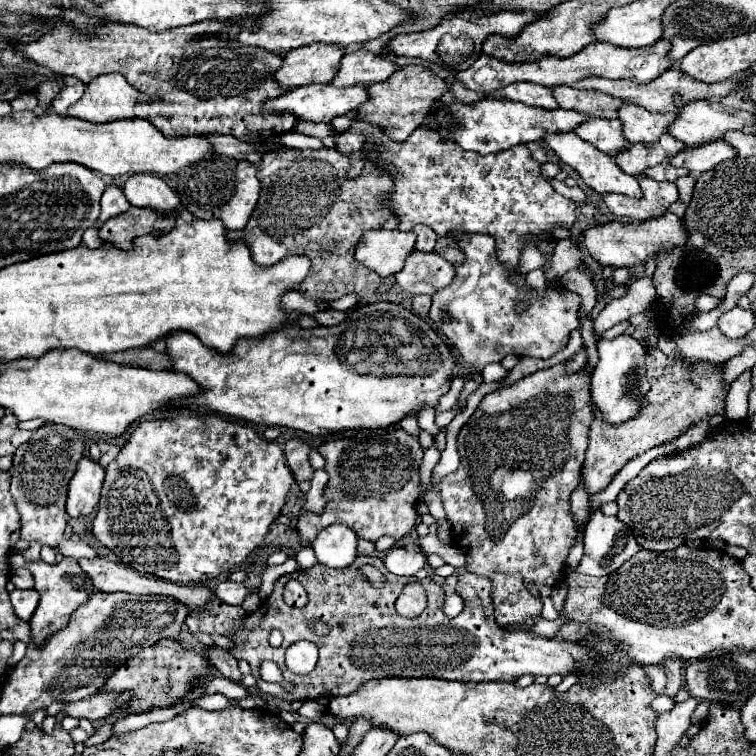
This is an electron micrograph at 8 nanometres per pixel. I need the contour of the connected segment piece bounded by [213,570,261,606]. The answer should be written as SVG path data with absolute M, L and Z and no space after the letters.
M251 570L249 572L249 580L245 584L237 584L237 582L231 582L231 580L223 580L223 582L217 582L215 584L215 596L225 602L225 604L231 604L231 606L241 606L245 596L249 594L251 588L259 588L259 572Z

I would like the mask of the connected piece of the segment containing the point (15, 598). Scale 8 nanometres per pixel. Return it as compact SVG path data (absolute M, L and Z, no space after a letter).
M13 590L11 592L11 604L15 608L15 614L21 620L29 620L37 608L39 594L35 590Z

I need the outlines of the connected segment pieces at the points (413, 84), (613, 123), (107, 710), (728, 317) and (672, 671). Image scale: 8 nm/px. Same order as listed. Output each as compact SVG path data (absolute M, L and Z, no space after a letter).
M423 66L399 68L391 78L387 78L387 82L367 84L365 88L369 92L369 98L357 110L355 120L379 126L383 134L387 134L395 142L405 142L409 134L423 122L423 116L431 110L435 98L439 100L449 90L449 86L439 76L435 76L431 70Z
M589 118L583 126L575 126L573 132L611 156L629 146L621 134L621 122L615 118Z
M95 694L95 696L89 696L89 698L83 698L79 702L71 702L63 708L63 714L65 716L71 716L71 718L77 718L77 720L103 720L105 716L113 714L113 710L123 702L123 700L129 700L131 694Z
M735 306L729 312L721 314L717 326L727 338L743 338L747 332L755 328L755 316L753 312Z
M667 658L663 662L663 668L665 668L665 674L667 674L667 686L665 686L663 694L669 696L669 698L675 698L675 694L683 686L683 672L681 672L683 660L679 660L679 658Z

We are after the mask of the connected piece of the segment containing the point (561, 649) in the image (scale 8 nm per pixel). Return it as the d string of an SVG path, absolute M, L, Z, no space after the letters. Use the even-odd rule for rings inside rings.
M359 556L359 558L355 558L355 562L351 566L339 568L339 570L337 568L323 568L321 564L315 564L309 570L297 570L297 572L293 572L289 576L281 576L277 580L271 596L265 598L255 612L245 614L241 624L237 628L233 628L231 634L227 634L227 638L235 644L227 652L233 654L237 660L245 658L249 662L251 672L257 678L257 688L261 692L271 694L275 698L283 698L287 702L291 702L291 700L317 700L317 698L323 698L327 694L329 696L347 696L347 694L353 694L363 682L373 680L373 678L381 678L381 676L409 676L409 678L431 676L431 678L459 680L459 682L483 682L483 680L513 682L513 680L517 680L523 674L533 674L533 676L537 676L537 674L545 674L545 676L563 674L565 676L565 674L569 674L573 670L583 670L583 672L595 670L595 656L589 650L585 650L579 644L575 644L575 642L555 640L555 638L539 638L539 636L533 636L533 634L523 632L523 630L509 630L509 628L497 626L497 622L493 618L493 606L491 606L491 582L487 578L483 578L483 576L477 576L477 574L471 574L471 572L465 572L465 574L459 576L457 594L465 600L465 608L463 608L463 612L457 618L451 618L451 620L443 616L443 598L445 598L443 586L439 586L431 578L419 580L419 584L425 588L427 600L429 600L427 608L423 610L423 614L417 616L417 618L403 618L401 614L397 614L395 602L397 602L397 596L401 594L401 590L403 590L403 586L407 582L409 582L407 578L399 578L399 576L393 576L391 572L387 572L383 568L383 560L375 558L375 556ZM363 564L371 564L371 566L379 568L385 574L387 584L377 590L369 582L365 582L357 574L357 568L363 566ZM289 578L299 580L303 584L303 588L307 590L307 596L309 596L307 606L295 608L295 606L287 606L285 604L283 586L285 586L285 582ZM313 620L315 622L325 622L329 626L329 634L325 634L321 638L315 636L313 630L311 630ZM273 628L277 628L283 634L283 638L285 638L279 648L273 648L267 642L267 636L269 636L269 632ZM297 640L309 640L309 642L313 642L319 648L317 666L307 676L297 676L297 674L289 672L287 666L285 666L285 658L283 658L285 650L287 650L289 644L293 644ZM263 660L275 662L281 668L283 678L287 682L293 682L297 686L297 690L291 694L291 692L285 692L281 684L261 680L259 664Z

